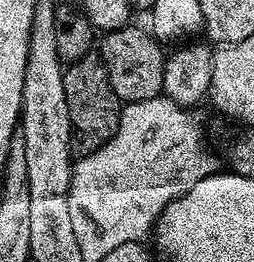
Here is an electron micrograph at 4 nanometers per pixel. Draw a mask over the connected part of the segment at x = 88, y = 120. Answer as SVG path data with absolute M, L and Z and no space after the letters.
M88 51L83 57L64 68L63 86L66 90L67 109L70 113L72 154L84 157L95 153L104 143L111 141L119 129L122 102L117 98L100 54Z

